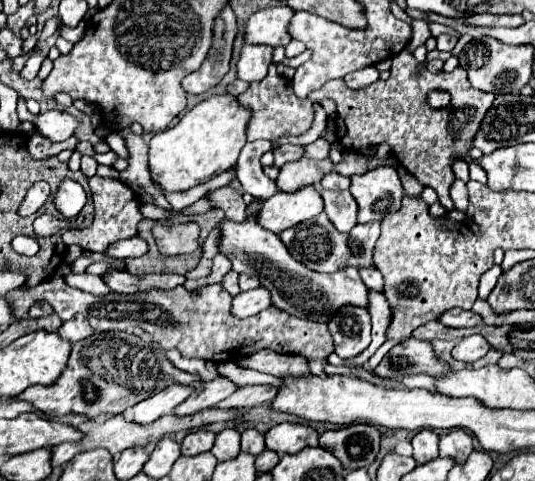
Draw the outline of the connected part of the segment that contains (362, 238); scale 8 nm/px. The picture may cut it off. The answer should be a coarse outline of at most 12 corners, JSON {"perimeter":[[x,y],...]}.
{"perimeter":[[325,213],[281,233],[291,255],[373,267],[379,221],[339,233]]}

